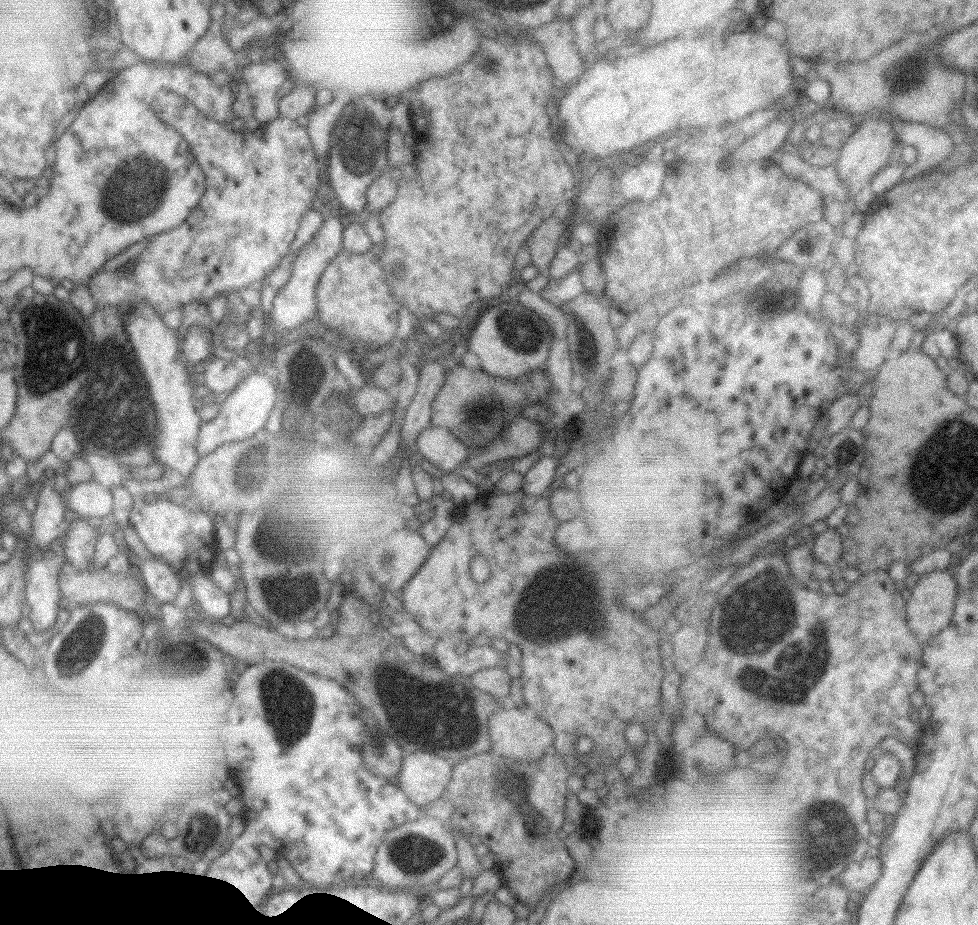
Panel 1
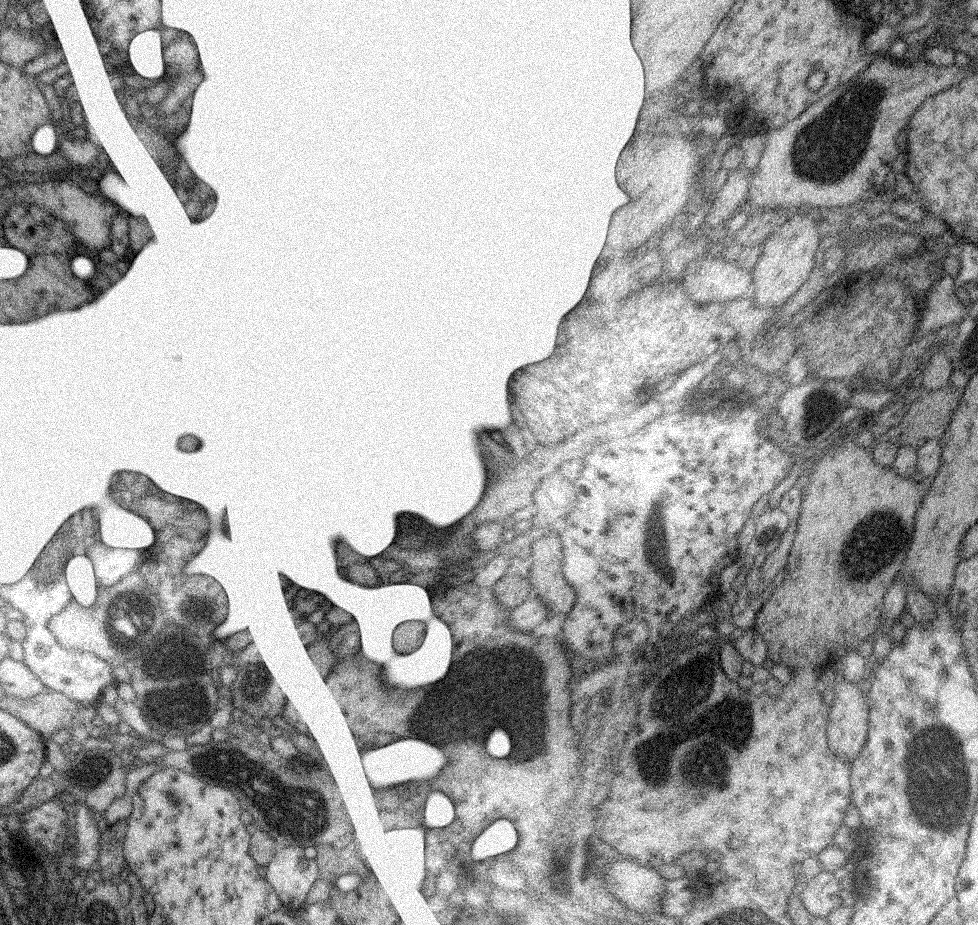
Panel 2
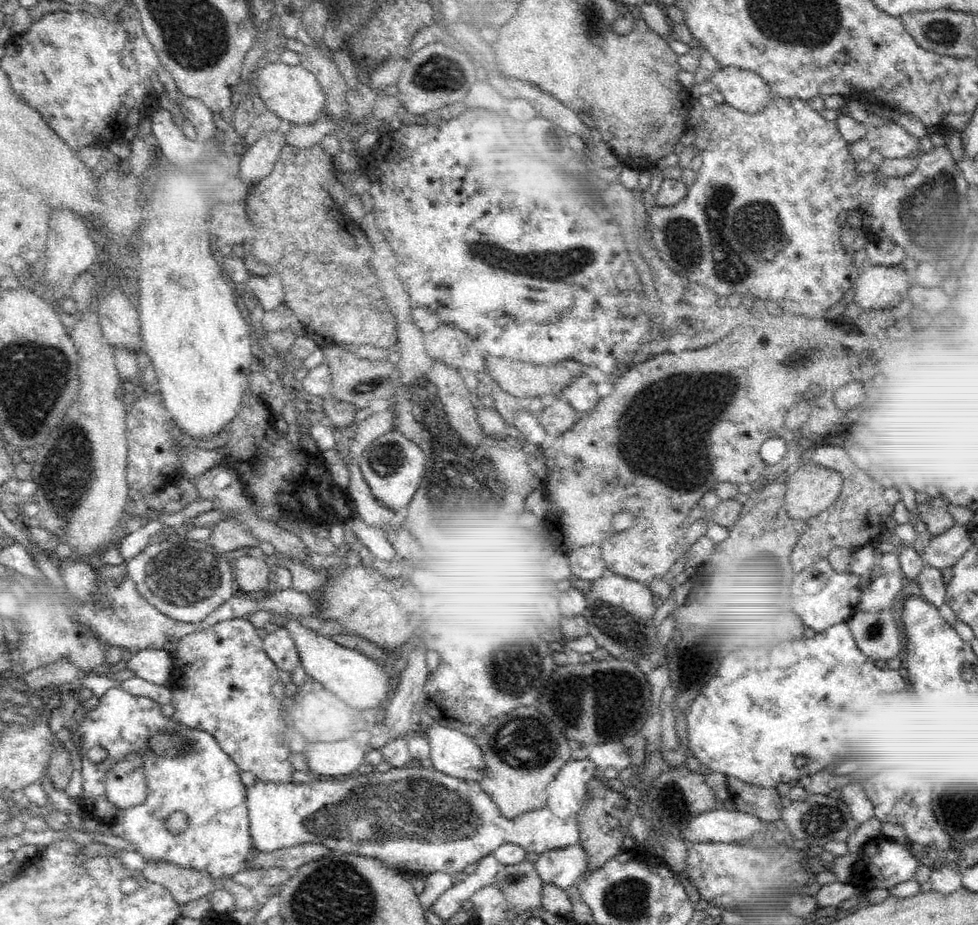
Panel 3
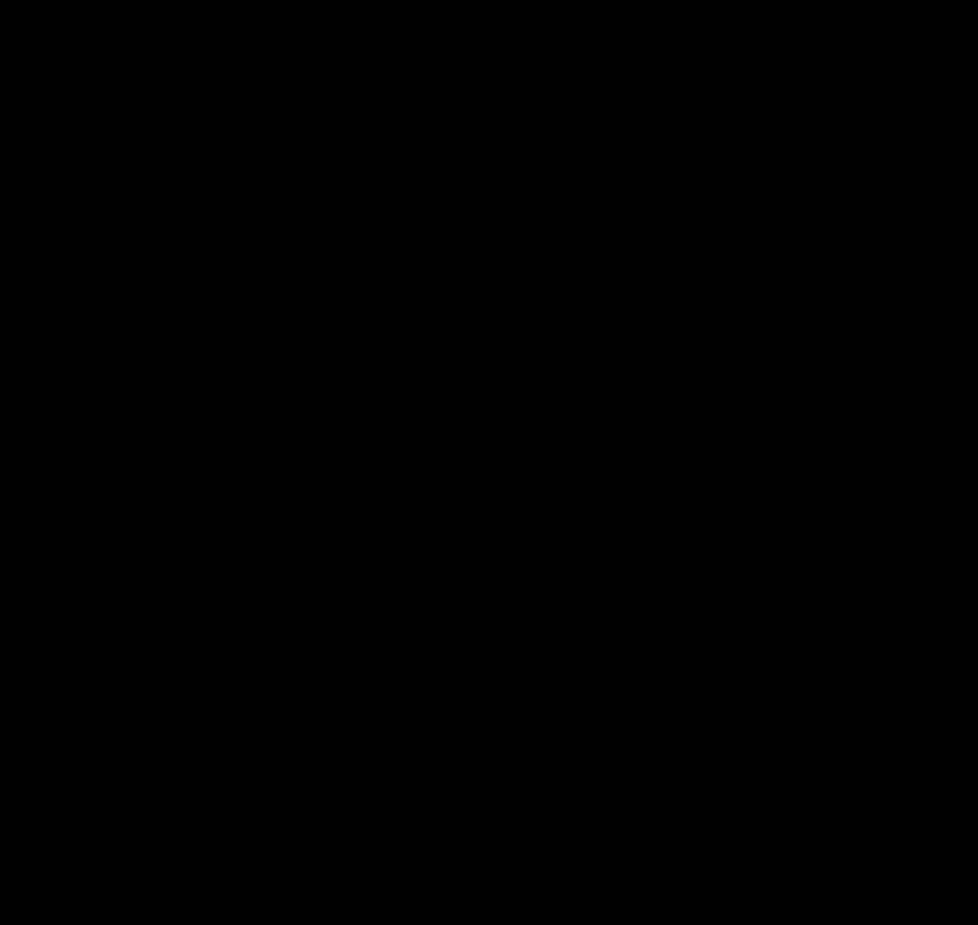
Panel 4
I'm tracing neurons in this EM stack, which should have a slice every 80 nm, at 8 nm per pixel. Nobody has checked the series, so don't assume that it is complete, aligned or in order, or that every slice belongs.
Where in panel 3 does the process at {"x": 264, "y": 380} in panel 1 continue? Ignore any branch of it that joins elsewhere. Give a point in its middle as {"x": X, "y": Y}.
{"x": 452, "y": 753}

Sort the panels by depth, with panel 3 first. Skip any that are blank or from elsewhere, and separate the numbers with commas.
3, 2, 1

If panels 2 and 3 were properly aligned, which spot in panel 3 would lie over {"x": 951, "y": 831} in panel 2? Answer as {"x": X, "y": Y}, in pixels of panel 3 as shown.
{"x": 840, "y": 12}

